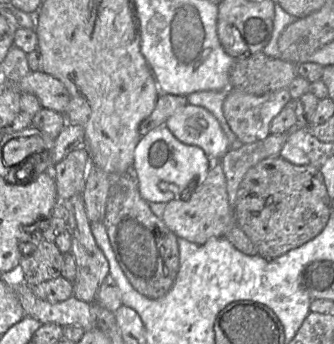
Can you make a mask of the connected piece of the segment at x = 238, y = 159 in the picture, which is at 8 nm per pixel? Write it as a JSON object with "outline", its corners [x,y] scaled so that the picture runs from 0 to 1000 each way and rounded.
{"outline":[[[862,384],[808,390],[793,404],[695,427],[662,462],[680,523],[683,587],[704,605],[710,564],[737,503],[775,468],[838,451]]]}

